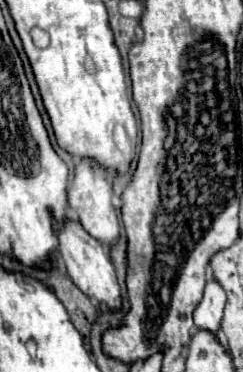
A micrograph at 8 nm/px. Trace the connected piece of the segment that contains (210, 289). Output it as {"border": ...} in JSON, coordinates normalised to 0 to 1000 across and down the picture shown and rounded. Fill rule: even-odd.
{"border":[[[881,745],[856,750],[848,772],[840,772],[840,798],[798,836],[798,874],[815,884],[856,884],[856,890],[889,895],[905,879],[905,863],[914,863],[922,815],[930,815],[922,777],[905,772],[905,761]]]}

